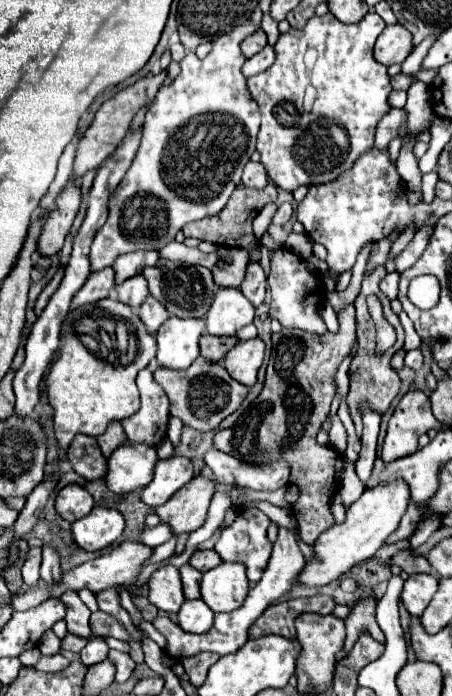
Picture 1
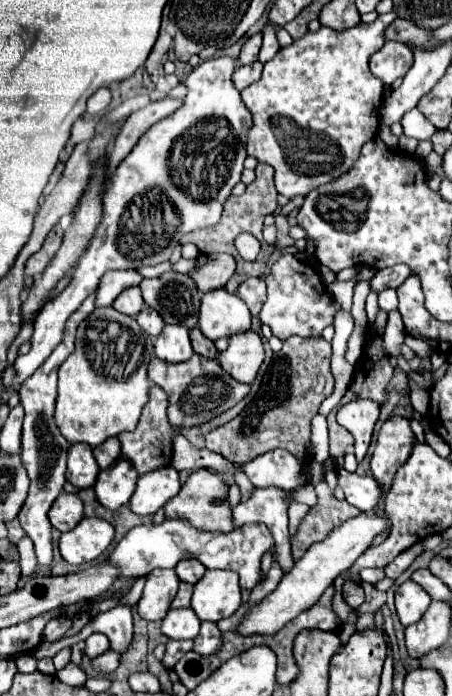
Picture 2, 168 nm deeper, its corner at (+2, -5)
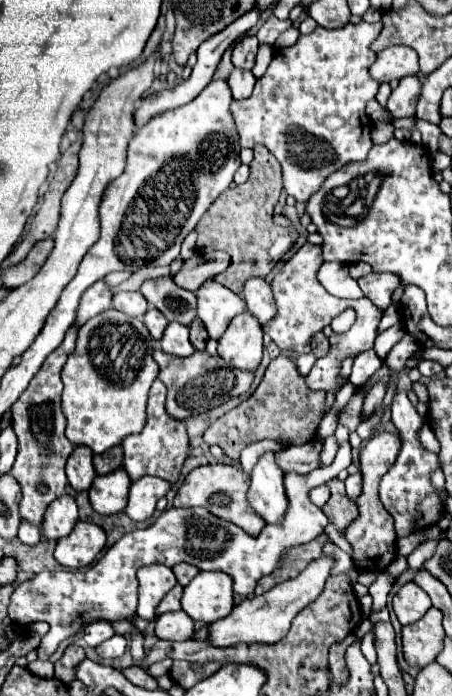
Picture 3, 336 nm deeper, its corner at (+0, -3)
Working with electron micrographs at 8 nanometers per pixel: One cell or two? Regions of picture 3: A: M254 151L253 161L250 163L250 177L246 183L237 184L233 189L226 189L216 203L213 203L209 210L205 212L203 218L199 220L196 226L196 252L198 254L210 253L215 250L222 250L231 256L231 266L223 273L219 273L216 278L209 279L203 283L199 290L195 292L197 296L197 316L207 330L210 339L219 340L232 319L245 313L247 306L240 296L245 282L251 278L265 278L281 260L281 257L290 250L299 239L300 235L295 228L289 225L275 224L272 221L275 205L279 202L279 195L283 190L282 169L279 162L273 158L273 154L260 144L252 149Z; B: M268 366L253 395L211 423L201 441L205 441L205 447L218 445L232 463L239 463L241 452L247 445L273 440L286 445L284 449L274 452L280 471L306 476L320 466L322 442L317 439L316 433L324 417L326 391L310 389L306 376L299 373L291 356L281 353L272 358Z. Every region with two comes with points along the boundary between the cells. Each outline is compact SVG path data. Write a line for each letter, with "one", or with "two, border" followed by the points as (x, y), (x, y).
A: two, border (216, 278), (218, 282), (221, 282), (239, 295)
B: two, border (316, 439), (311, 439), (302, 444), (289, 443), (286, 446)

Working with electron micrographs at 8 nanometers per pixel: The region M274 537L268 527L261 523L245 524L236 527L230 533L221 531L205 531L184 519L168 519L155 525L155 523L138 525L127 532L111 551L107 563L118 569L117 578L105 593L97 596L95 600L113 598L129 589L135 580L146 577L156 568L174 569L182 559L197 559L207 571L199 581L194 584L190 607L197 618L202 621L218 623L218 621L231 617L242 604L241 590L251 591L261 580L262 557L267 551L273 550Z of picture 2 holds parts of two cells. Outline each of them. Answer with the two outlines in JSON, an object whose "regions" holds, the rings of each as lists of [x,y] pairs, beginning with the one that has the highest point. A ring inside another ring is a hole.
{"regions":[[[[168,519],[155,525],[155,523],[138,525],[127,532],[111,551],[107,563],[118,569],[117,578],[105,593],[97,596],[95,600],[113,598],[129,589],[135,580],[146,577],[156,568],[174,569],[182,559],[197,559],[207,570],[229,570],[237,573],[241,589],[251,591],[261,580],[262,557],[267,551],[273,550],[274,537],[268,527],[261,523],[245,524],[236,527],[230,533],[221,531],[205,531],[184,519]]],[[[207,570],[194,584],[190,607],[200,621],[218,623],[239,609],[241,590],[234,571]]]]}

